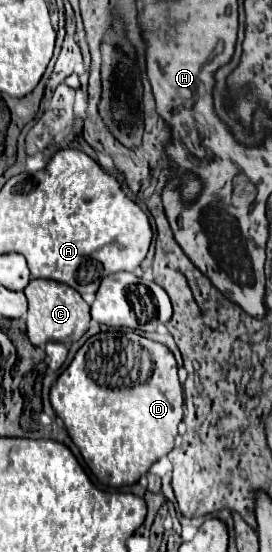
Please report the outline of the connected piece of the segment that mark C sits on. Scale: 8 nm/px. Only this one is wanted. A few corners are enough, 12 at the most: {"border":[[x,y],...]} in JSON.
{"border":[[30,280],[26,334],[70,346],[90,306],[68,284]]}

